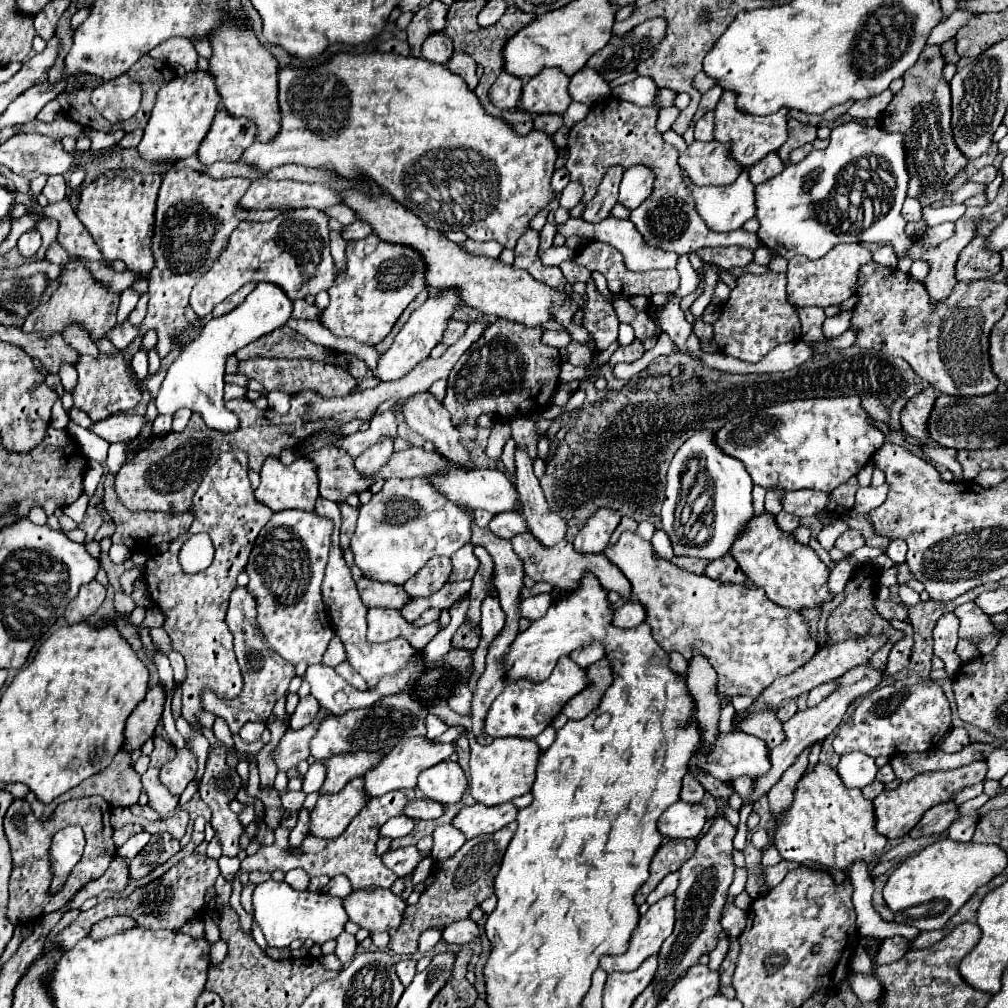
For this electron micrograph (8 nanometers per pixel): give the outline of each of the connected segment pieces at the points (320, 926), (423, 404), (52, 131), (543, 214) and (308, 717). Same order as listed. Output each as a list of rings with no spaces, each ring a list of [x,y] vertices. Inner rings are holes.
[[[273,879],[255,887],[253,909],[253,917],[261,927],[269,947],[289,947],[295,939],[311,939],[323,945],[325,941],[335,939],[347,923],[347,913],[343,909],[341,897],[333,897],[329,893],[295,891],[285,881],[277,883]]]
[[[429,391],[411,395],[397,413],[403,415],[411,431],[433,441],[443,457],[449,457],[449,461],[455,461],[459,467],[473,467],[469,451],[459,441],[459,431],[451,423],[451,415]]]
[[[59,117],[51,123],[43,123],[43,121],[35,119],[31,123],[17,125],[17,129],[15,129],[15,133],[41,133],[51,139],[63,139],[65,135],[77,135],[79,131],[81,131],[81,127],[67,117]]]
[[[551,203],[549,204],[549,207],[546,207],[543,209],[543,211],[540,211],[532,220],[530,223],[530,228],[535,229],[537,231],[540,231],[544,225],[547,222],[547,215],[552,210],[557,210],[559,207],[558,204]]]
[[[307,695],[307,697],[299,699],[299,705],[297,705],[295,713],[291,715],[291,729],[301,729],[301,727],[309,725],[315,719],[315,715],[319,713],[319,709],[321,707],[315,697]]]

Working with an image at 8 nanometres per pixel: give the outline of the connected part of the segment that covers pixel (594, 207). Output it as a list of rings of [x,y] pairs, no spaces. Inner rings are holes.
[[[611,165],[611,169],[603,177],[603,183],[599,185],[597,195],[585,207],[585,213],[583,213],[585,221],[599,223],[611,215],[611,209],[617,205],[617,189],[621,183],[621,175],[623,175],[623,169],[619,165]]]

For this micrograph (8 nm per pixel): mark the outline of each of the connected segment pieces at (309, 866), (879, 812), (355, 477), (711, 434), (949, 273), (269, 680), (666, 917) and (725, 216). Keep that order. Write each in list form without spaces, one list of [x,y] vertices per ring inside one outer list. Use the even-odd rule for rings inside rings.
[[[391,791],[387,795],[369,799],[367,805],[349,823],[349,827],[345,829],[345,833],[341,837],[337,837],[337,839],[321,839],[321,837],[313,837],[309,833],[309,835],[305,835],[305,839],[303,839],[303,843],[299,847],[291,847],[289,845],[289,833],[291,831],[287,827],[279,825],[275,829],[275,843],[271,847],[261,847],[255,855],[247,855],[241,861],[241,873],[253,873],[253,871],[273,873],[275,869],[281,869],[283,873],[287,873],[287,871],[291,871],[295,867],[301,867],[301,869],[307,871],[309,877],[347,875],[347,879],[351,881],[351,887],[355,891],[371,889],[371,887],[391,887],[397,877],[375,855],[375,843],[377,843],[379,827],[389,817],[403,815],[405,805],[407,805],[407,795],[403,791]]]
[[[973,761],[965,767],[959,769],[949,769],[949,771],[931,771],[931,773],[921,773],[917,777],[913,777],[907,783],[901,783],[897,789],[893,791],[883,791],[881,795],[877,795],[873,799],[875,805],[875,817],[877,817],[877,829],[881,835],[885,835],[887,839],[899,839],[905,837],[923,817],[923,813],[927,809],[931,809],[931,805],[937,805],[939,801],[947,801],[951,797],[951,793],[963,789],[965,785],[973,785],[973,783],[981,783],[987,775],[987,763],[985,761]]]
[[[331,445],[319,449],[319,453],[309,453],[309,457],[319,465],[319,493],[325,499],[339,503],[345,501],[347,495],[361,493],[371,485],[371,481],[355,473],[353,459],[347,457],[345,449]]]
[[[703,429],[703,431],[697,431],[693,437],[689,437],[681,447],[679,451],[675,453],[671,465],[669,465],[669,471],[667,471],[667,489],[665,489],[665,501],[663,501],[663,509],[661,509],[661,517],[663,517],[663,529],[665,533],[673,539],[675,537],[675,529],[673,529],[673,513],[675,513],[675,499],[679,499],[679,479],[681,479],[681,473],[687,469],[687,461],[689,459],[699,459],[701,465],[705,467],[705,473],[709,477],[709,483],[713,487],[713,523],[711,523],[711,537],[707,543],[703,545],[683,545],[681,541],[673,541],[673,549],[675,549],[675,555],[693,555],[693,557],[705,557],[709,561],[713,559],[719,559],[723,557],[729,547],[733,545],[737,533],[741,533],[745,529],[745,523],[753,517],[753,505],[751,505],[751,489],[753,489],[753,483],[751,483],[751,477],[749,473],[745,471],[743,463],[727,453],[721,451],[721,447],[715,443],[715,431],[713,429]]]
[[[961,217],[955,221],[955,235],[951,239],[947,239],[945,243],[941,243],[939,247],[923,249],[919,243],[915,243],[911,247],[911,259],[925,259],[931,263],[931,271],[925,279],[925,289],[931,297],[933,309],[941,301],[945,301],[951,295],[953,287],[957,285],[955,263],[959,259],[961,249],[965,249],[965,245],[973,239],[977,223],[979,221]]]
[[[237,587],[231,593],[229,599],[229,611],[227,611],[227,625],[235,637],[235,655],[239,661],[239,667],[243,671],[245,687],[243,693],[235,701],[215,701],[215,697],[209,695],[209,711],[217,717],[225,719],[231,733],[239,733],[239,729],[249,723],[265,723],[273,711],[273,705],[279,697],[283,697],[289,689],[289,681],[295,677],[295,667],[287,661],[283,661],[273,649],[267,649],[263,645],[263,637],[259,637],[259,627],[255,625],[255,599],[249,595],[245,587]]]
[[[665,895],[641,917],[637,931],[633,933],[631,945],[623,955],[605,955],[601,959],[601,969],[613,971],[633,971],[647,957],[655,955],[663,941],[673,933],[675,925],[675,895]]]
[[[681,169],[681,172],[685,185],[691,189],[691,195],[695,199],[697,213],[701,215],[701,219],[707,223],[709,229],[713,229],[713,231],[735,231],[735,229],[741,229],[741,225],[747,219],[755,217],[755,197],[753,197],[755,185],[749,181],[747,171],[743,171],[735,183],[725,185],[725,187],[699,187],[699,185],[691,183],[684,169]]]

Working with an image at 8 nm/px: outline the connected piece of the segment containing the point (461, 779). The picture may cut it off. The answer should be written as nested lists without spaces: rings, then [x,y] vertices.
[[[447,759],[439,765],[433,765],[431,769],[425,769],[419,775],[417,787],[427,799],[447,805],[461,801],[463,793],[467,791],[467,777],[459,763]]]

